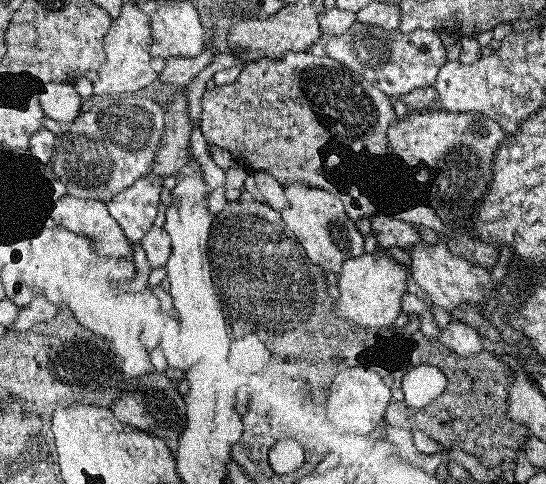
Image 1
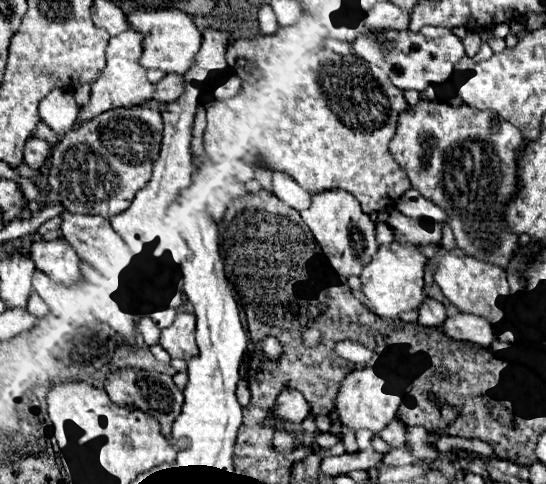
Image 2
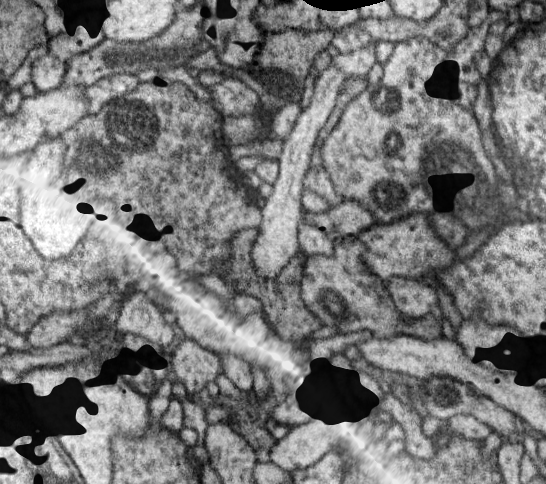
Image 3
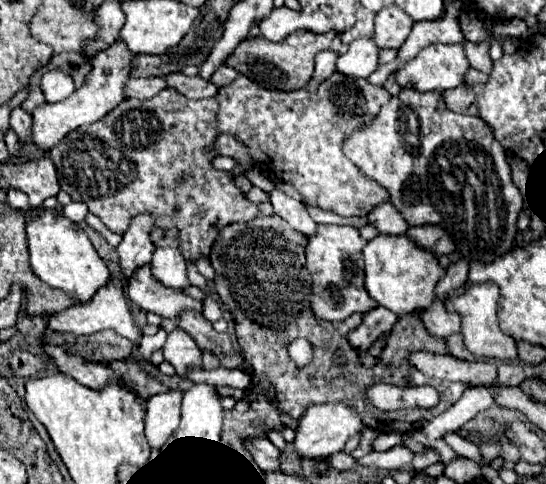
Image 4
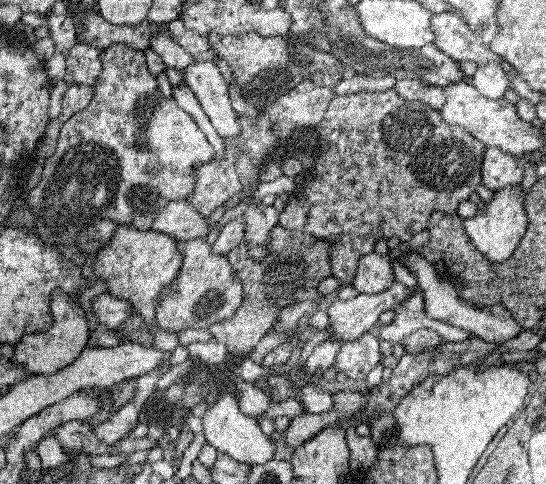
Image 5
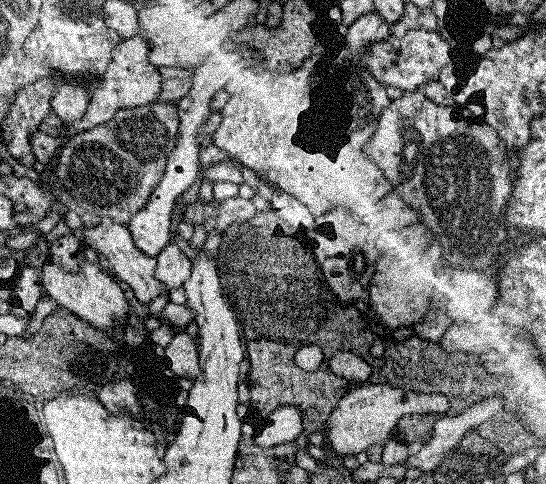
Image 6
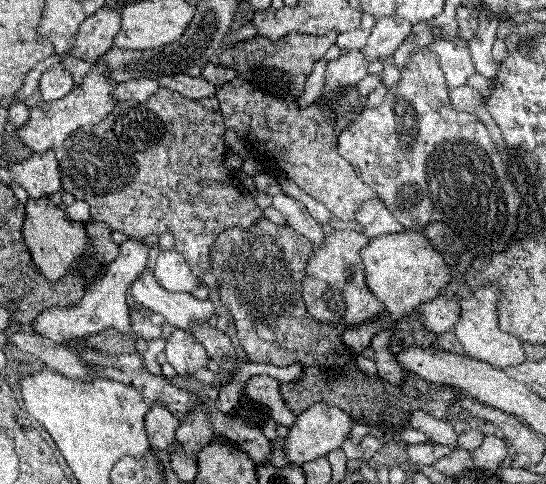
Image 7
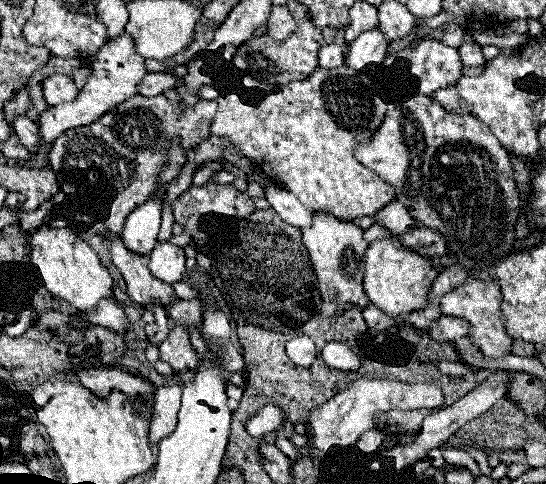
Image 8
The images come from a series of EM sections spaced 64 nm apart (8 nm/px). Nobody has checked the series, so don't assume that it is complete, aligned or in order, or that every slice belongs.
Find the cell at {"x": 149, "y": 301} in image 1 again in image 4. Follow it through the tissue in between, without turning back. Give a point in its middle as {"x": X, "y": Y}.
{"x": 201, "y": 329}

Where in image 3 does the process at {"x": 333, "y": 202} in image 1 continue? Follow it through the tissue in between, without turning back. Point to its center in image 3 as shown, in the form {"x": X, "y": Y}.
{"x": 343, "y": 294}

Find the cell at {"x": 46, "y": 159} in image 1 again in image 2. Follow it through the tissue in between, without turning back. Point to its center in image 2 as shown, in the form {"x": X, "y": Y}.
{"x": 37, "y": 151}

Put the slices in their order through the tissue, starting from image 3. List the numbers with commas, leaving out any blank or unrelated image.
3, 5, 7, 4, 8, 6, 2, 1

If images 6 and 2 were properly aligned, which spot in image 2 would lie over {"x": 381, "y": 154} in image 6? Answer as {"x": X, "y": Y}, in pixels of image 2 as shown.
{"x": 395, "y": 152}

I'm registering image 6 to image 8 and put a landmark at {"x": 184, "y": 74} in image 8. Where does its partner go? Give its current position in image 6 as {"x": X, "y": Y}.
{"x": 192, "y": 81}

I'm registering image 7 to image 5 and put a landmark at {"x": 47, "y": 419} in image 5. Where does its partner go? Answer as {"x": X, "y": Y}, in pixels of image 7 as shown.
{"x": 498, "y": 419}

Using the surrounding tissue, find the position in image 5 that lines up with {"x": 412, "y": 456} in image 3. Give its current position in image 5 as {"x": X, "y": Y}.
{"x": 126, "y": 460}

